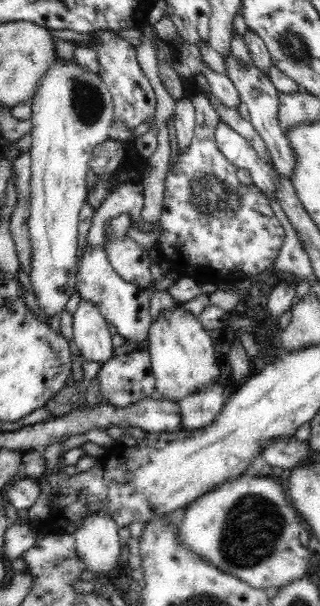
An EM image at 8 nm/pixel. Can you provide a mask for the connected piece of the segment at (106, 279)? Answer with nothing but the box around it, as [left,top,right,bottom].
[76,247,151,349]

